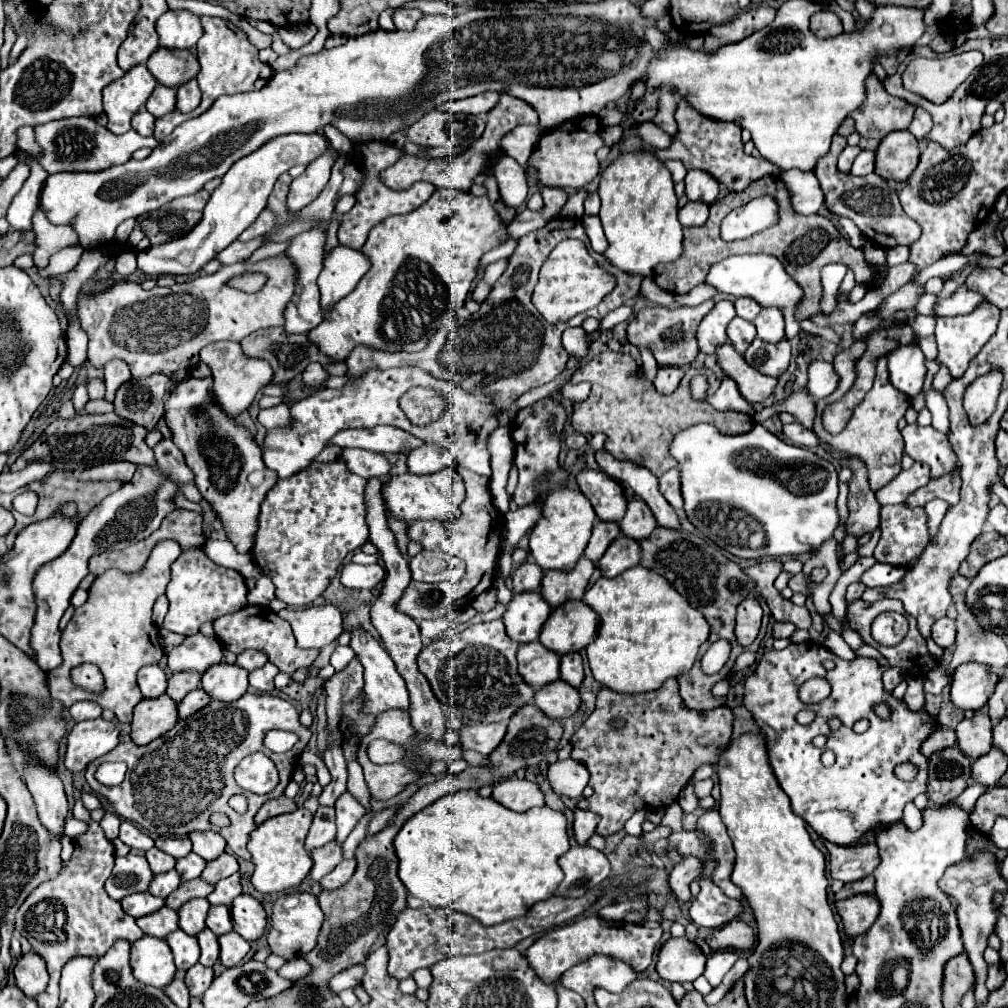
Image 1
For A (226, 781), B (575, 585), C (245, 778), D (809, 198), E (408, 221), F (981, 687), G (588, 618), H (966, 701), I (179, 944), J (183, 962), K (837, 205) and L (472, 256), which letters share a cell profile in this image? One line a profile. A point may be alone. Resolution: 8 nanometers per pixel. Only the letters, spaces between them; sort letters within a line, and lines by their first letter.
A
B
C
D
E L
F H
G
I J
K

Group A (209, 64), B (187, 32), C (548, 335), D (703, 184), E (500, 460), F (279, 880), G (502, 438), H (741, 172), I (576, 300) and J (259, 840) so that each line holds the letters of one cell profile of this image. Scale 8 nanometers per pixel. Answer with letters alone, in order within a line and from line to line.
A
B
C
D
E G
F J
H
I

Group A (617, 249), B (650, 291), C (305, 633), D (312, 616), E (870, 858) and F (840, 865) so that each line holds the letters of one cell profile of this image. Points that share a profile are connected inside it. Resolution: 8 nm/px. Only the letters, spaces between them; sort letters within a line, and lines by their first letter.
A
B
C D
E F

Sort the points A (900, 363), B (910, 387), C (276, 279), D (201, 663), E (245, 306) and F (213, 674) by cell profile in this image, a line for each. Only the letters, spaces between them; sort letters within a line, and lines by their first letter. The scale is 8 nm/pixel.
A B
C E
D
F

